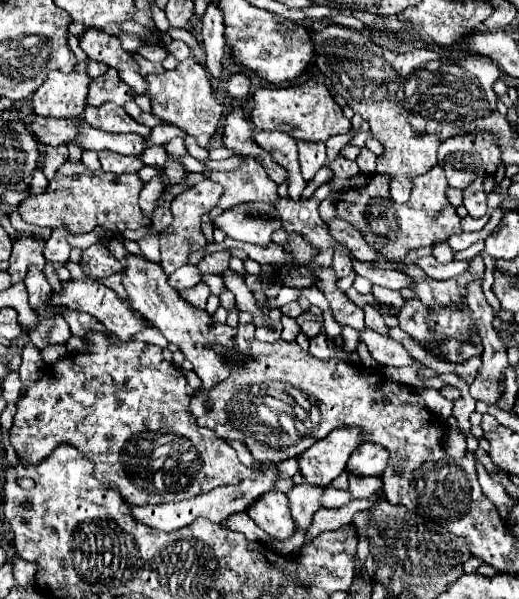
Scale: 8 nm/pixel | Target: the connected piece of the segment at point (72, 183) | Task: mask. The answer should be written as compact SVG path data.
M66 161L58 171L56 177L50 181L46 193L30 195L18 207L20 217L26 223L38 227L66 227L72 235L90 233L100 223L124 223L128 229L146 227L150 221L142 217L138 207L138 193L142 189L142 181L136 173L130 175L114 175L104 173L102 169L94 175L86 173L82 163Z

